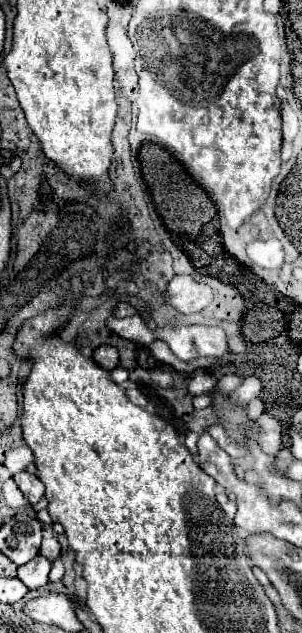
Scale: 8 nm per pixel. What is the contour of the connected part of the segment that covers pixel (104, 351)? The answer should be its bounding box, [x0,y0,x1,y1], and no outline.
[93,346,119,370]

